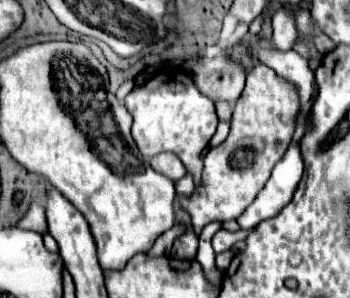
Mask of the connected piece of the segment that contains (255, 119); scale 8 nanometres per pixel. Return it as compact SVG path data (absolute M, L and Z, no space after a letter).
M257 64L247 74L245 90L237 100L237 108L233 110L227 140L211 148L205 156L201 186L195 188L191 198L179 200L181 208L191 214L198 236L209 222L237 220L241 212L245 212L245 208L255 200L259 190L263 190L273 166L281 160L291 142L295 130L295 112L299 112L299 96L295 96L295 88L291 88L291 84L287 84L287 80L283 80L271 68Z

